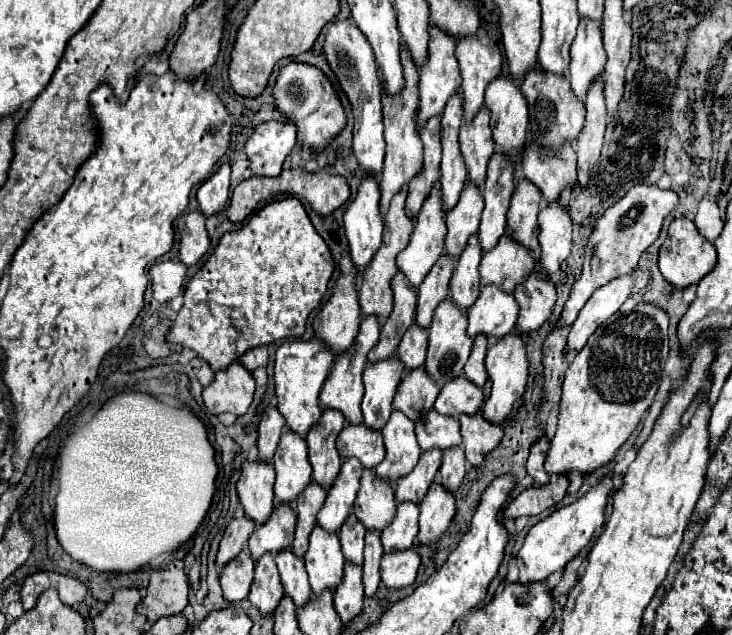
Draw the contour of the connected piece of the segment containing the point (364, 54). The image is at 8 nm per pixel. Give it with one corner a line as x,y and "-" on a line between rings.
352,17
342,19
342,21
334,21
330,23
330,29
326,33
324,39
324,57
334,73
334,77
340,83
340,89
346,93
350,105
352,105
352,113
354,113
354,155
360,163
360,167
366,173
374,173
380,175
382,165
384,165
384,123
382,123
382,103
380,103
380,95
382,95
382,85
378,79
378,65
372,53
372,47
368,43
368,39
362,35
362,31
358,29
358,25
352,21

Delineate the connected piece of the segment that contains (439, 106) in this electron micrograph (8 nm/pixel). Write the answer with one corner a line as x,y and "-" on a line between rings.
430,27
430,43
428,43
428,61
422,63
420,67
420,111
418,111
418,121
420,125
426,123
432,115
440,115
446,101
460,91
462,77
460,77
460,67
454,57
454,47
456,39
450,39
450,35
442,35
438,27

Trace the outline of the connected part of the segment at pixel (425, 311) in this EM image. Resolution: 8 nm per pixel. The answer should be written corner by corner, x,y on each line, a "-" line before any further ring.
440,255
434,263
430,273
418,287
418,309
416,309
416,323
420,327
428,327
432,321
432,313
440,301
444,301
450,293
450,277
454,271
454,261

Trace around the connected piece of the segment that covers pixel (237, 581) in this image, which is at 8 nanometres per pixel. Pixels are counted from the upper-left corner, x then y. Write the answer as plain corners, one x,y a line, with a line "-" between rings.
242,551
238,559
230,561
220,573
220,585
224,591
224,599
240,601
250,593
250,583
254,577
254,561
250,559
250,551

